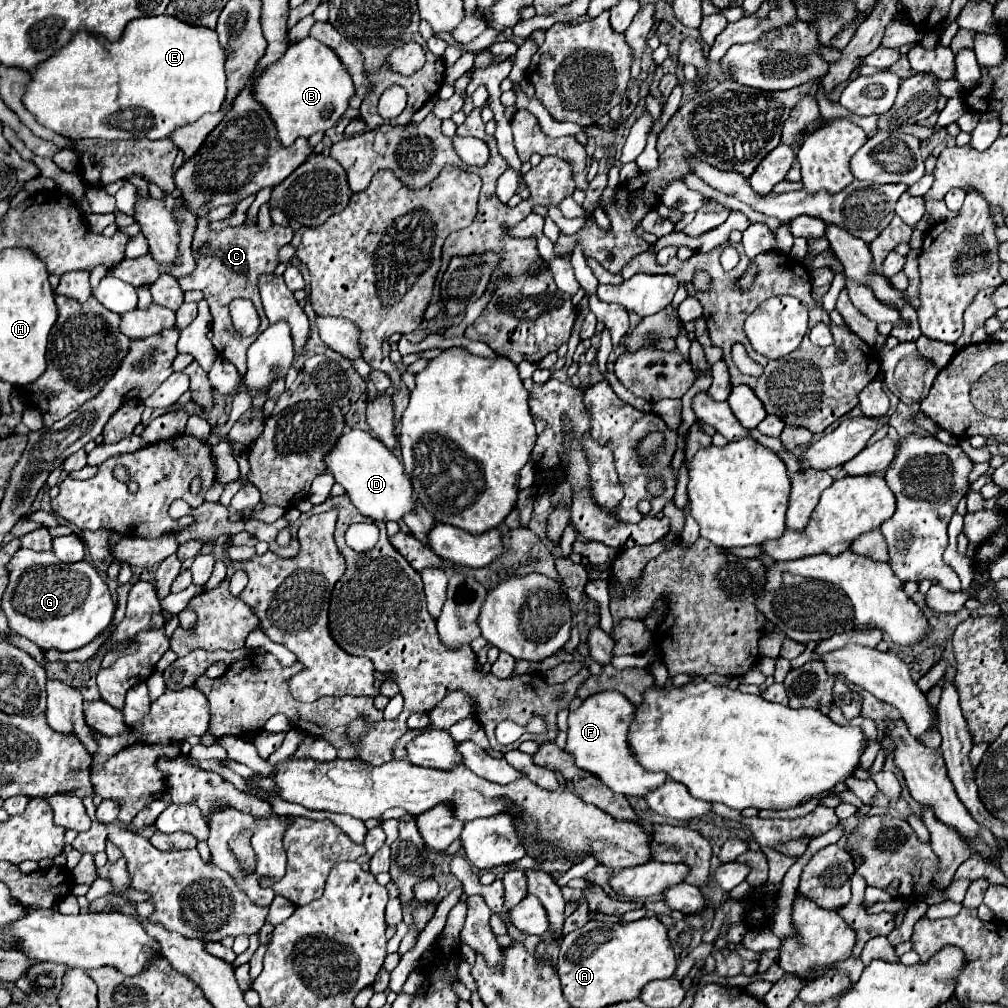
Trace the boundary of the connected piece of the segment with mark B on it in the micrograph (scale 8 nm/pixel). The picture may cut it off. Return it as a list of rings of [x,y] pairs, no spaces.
[[[303,38],[291,44],[275,64],[263,68],[253,82],[255,100],[271,116],[283,146],[291,146],[297,138],[309,138],[315,132],[325,132],[337,124],[349,106],[349,96],[355,94],[351,76],[343,68],[337,54],[313,38]]]

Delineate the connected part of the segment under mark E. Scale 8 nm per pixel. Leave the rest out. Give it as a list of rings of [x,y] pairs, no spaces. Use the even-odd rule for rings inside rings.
[[[167,14],[131,20],[123,36],[115,42],[89,32],[77,32],[67,46],[51,60],[31,72],[31,82],[23,94],[23,104],[45,128],[71,138],[167,138],[177,126],[191,124],[203,114],[217,112],[225,100],[225,52],[219,46],[217,32],[189,26]]]

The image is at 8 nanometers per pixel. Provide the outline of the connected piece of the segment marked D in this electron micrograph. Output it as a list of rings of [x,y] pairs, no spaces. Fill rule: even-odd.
[[[351,428],[343,432],[343,436],[335,442],[335,448],[331,448],[331,452],[325,456],[325,470],[333,474],[335,482],[345,488],[345,494],[351,498],[353,506],[373,520],[397,522],[413,510],[413,486],[403,470],[401,460],[365,430]]]

